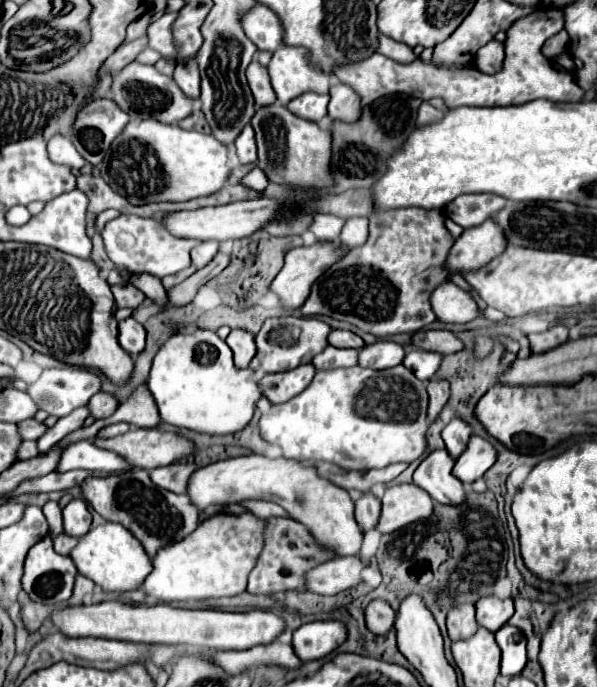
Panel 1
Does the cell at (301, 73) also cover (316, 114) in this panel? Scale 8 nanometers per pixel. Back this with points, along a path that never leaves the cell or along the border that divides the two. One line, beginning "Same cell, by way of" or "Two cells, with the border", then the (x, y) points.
Two cells, with the border (287, 106), (289, 104), (289, 101), (296, 99), (297, 97), (299, 97), (299, 95), (302, 95), (303, 93), (313, 92), (320, 94), (329, 94)

